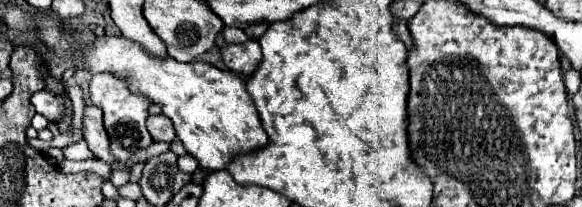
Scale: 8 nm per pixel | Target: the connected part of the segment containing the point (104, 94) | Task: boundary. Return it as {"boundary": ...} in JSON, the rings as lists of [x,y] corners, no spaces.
{"boundary":[[[96,73],[90,81],[90,99],[96,107],[104,111],[104,127],[110,135],[112,153],[118,161],[128,161],[136,149],[152,145],[152,137],[148,135],[148,129],[144,125],[148,117],[150,101],[142,95],[132,93],[124,79],[120,81],[112,73]]]}

